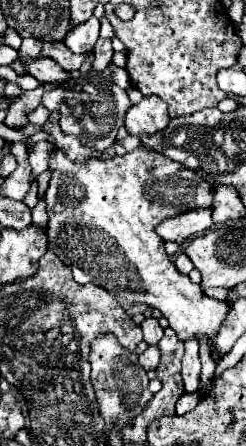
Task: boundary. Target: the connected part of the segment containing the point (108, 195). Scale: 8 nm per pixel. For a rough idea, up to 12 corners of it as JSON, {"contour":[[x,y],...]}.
{"contour":[[47,133],[49,249],[77,283],[159,309],[181,341],[229,307],[165,253],[215,189],[157,151]]}

